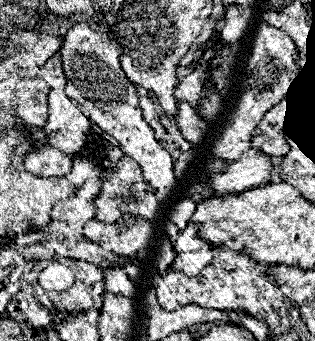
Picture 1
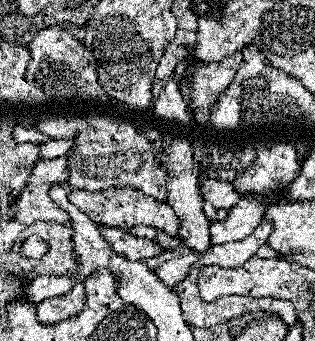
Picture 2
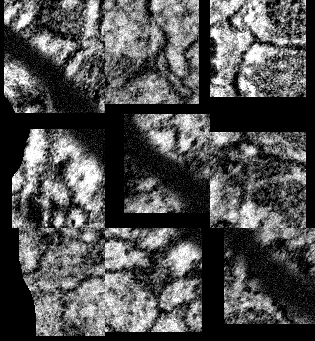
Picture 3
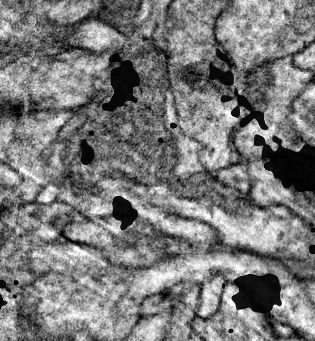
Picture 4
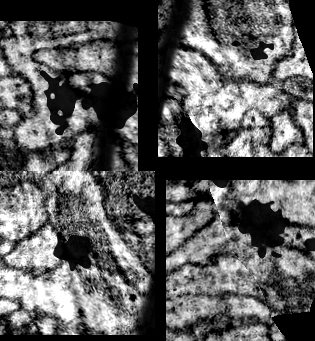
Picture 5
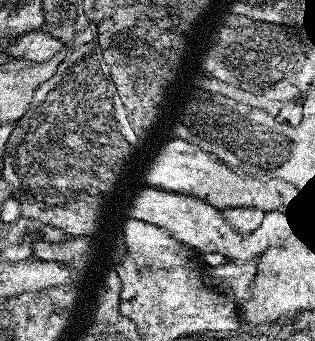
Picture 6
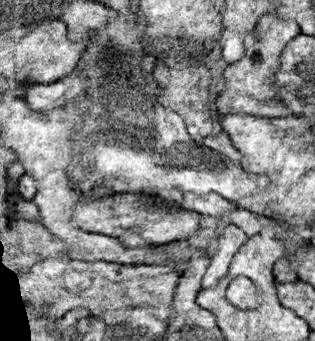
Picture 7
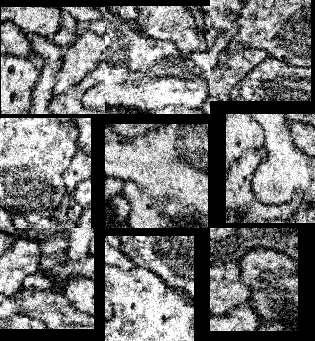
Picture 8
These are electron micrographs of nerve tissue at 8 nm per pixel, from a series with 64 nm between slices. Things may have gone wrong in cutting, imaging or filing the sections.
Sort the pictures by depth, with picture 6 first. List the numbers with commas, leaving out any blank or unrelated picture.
6, 4, 3, 7, 8, 5, 2, 1

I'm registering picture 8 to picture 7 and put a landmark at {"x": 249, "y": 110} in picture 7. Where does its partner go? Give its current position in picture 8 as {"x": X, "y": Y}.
{"x": 112, "y": 260}

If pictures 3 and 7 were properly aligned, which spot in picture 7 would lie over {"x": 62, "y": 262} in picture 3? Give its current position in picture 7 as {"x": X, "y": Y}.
{"x": 12, "y": 242}

